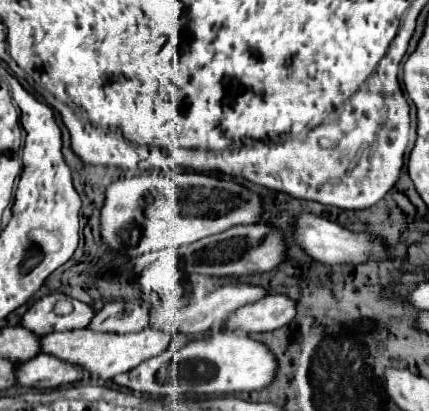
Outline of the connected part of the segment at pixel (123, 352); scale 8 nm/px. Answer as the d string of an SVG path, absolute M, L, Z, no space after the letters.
M89 329L79 331L67 331L67 333L49 333L39 339L39 353L53 355L61 361L67 361L71 365L81 367L85 373L89 373L91 379L113 379L119 373L127 373L135 365L159 355L165 351L165 347L171 343L173 335L165 335L157 329L143 329L139 333L127 333L127 335L113 335L113 333L95 333Z

